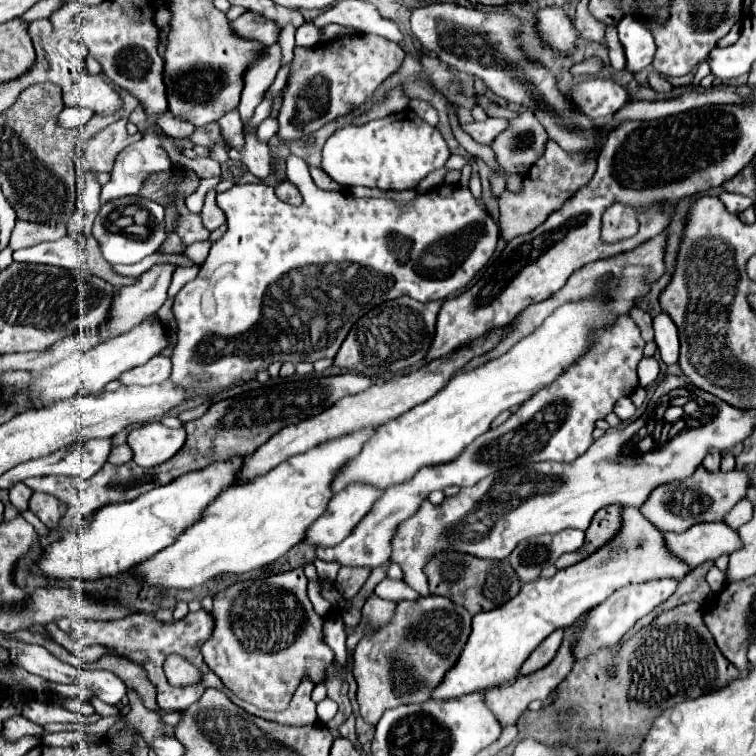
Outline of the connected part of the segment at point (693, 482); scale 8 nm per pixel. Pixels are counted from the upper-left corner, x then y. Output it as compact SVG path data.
M699 468L691 478L685 478L683 482L671 482L667 486L655 488L651 492L651 498L641 506L641 514L649 518L659 530L671 530L681 532L691 528L699 522L715 522L723 520L723 516L741 500L747 492L747 472L745 470L731 470L731 472L719 472L719 474L707 474L707 470Z

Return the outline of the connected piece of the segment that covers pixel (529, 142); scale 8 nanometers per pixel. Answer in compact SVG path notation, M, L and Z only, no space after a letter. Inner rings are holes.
M533 110L521 113L509 120L509 124L509 130L493 140L493 150L505 170L519 174L521 166L533 166L543 156L547 134Z

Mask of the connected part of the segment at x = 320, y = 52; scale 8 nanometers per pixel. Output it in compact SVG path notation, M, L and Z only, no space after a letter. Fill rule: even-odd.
M355 34L325 42L313 48L295 48L293 68L287 78L285 102L278 116L279 140L301 140L321 126L365 104L375 90L395 74L405 60L405 52L397 42L377 34ZM297 104L297 125L293 123ZM294 130L294 132L293 132Z

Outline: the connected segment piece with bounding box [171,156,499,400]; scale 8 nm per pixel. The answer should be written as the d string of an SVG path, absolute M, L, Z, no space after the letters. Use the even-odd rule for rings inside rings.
M289 156L287 158L287 178L301 190L303 194L303 204L301 206L289 206L287 202L281 202L275 196L273 186L267 186L265 182L255 182L255 184L235 184L233 188L229 188L227 192L217 194L217 204L223 208L223 212L227 214L227 232L223 234L223 238L219 242L215 242L209 250L207 260L201 264L201 270L197 274L195 280L187 282L179 294L173 300L173 316L177 322L177 342L171 354L171 362L173 362L173 372L171 372L171 382L175 386L181 386L187 392L189 400L197 400L197 398L205 398L217 392L223 392L225 388L229 388L235 382L251 382L257 378L257 374L263 368L269 368L269 364L273 364L275 360L281 362L315 362L319 358L333 358L339 350L339 346L343 344L347 332L351 330L351 326L363 316L367 314L371 308L375 308L379 302L385 300L393 300L399 296L411 296L419 302L431 302L431 300L445 300L447 296L451 296L453 292L465 288L475 274L489 262L489 258L493 256L495 248L497 248L497 240L499 240L499 228L497 224L489 218L489 212L485 206L479 206L477 200L473 198L473 194L461 186L439 186L431 192L421 194L419 200L411 202L411 206L395 206L395 202L387 202L381 198L355 198L349 192L331 192L331 190L321 190L317 188L317 184L313 182L309 170L307 170L307 162L303 158L297 156ZM333 286L337 286L337 312L331 306L331 298L329 292L333 290ZM211 336L223 336L229 340L227 348L223 350L215 350L215 346L211 346Z

